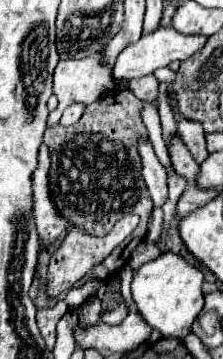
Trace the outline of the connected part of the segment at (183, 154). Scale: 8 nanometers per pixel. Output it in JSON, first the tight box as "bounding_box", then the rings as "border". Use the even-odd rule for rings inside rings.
{"bounding_box":[168,133,198,183],"border":[[[178,133],[172,135],[172,143],[168,145],[168,153],[170,153],[170,161],[172,167],[178,175],[184,175],[188,179],[188,183],[194,183],[194,177],[198,173],[198,163],[194,161],[194,157],[190,157],[190,151],[186,149],[186,145],[182,145],[182,139],[178,137]]]}

